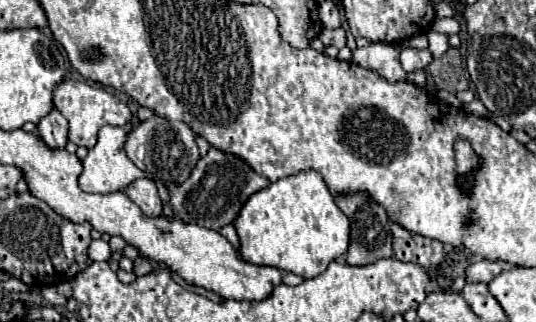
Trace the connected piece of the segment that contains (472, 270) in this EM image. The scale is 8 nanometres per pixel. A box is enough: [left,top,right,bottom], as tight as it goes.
[466,260,514,284]

